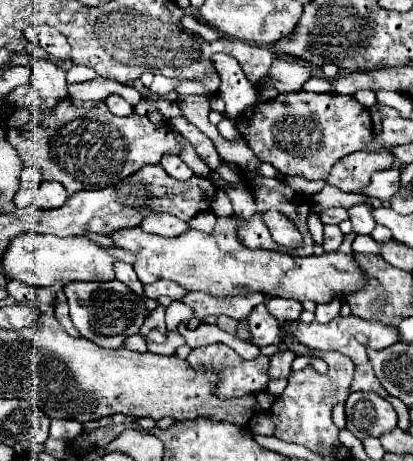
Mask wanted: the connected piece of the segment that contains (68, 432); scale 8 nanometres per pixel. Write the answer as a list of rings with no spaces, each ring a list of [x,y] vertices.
[[[52,419],[50,421],[50,437],[52,439],[72,441],[80,433],[84,433],[84,431],[82,431],[82,425],[78,421],[70,421],[70,419]]]

